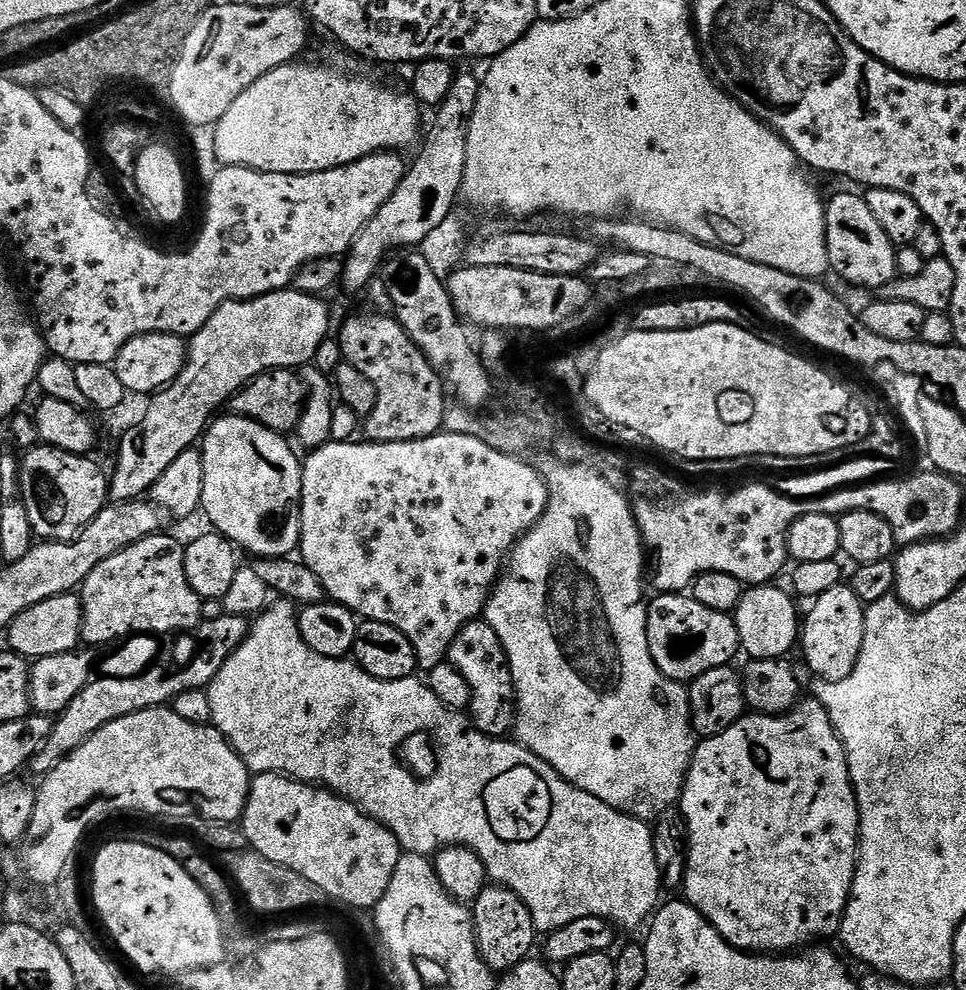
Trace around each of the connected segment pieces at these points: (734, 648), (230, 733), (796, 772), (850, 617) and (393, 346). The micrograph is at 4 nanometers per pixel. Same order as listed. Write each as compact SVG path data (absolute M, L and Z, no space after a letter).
M660 594L655 597L656 601L651 601L648 604L648 641L650 642L650 654L654 658L654 662L658 666L658 670L662 670L662 674L667 680L674 680L677 682L691 682L697 680L702 674L706 674L706 670L714 670L715 668L726 668L733 663L736 652L741 651L740 639L738 638L738 630L736 629L735 619L727 612L718 612L710 610L706 606L702 606L702 602L698 602L690 594Z
M280 598L255 617L254 623L248 629L248 637L228 657L228 661L224 663L222 670L218 670L206 691L210 698L212 724L228 739L228 745L240 755L249 773L276 772L279 776L288 776L291 780L300 780L304 784L314 784L335 792L342 799L356 805L367 816L372 816L386 830L390 830L390 834L394 834L405 853L432 858L441 848L471 848L486 866L489 881L493 885L508 888L528 907L537 933L556 932L562 926L570 926L570 922L578 922L578 918L591 916L602 918L620 930L636 928L644 919L645 923L662 900L652 828L637 816L628 816L625 812L614 810L606 806L606 802L578 790L570 782L563 780L550 765L542 762L542 758L538 758L521 744L508 738L482 734L472 727L464 712L455 712L442 706L442 702L438 702L437 696L428 689L427 683L423 679L416 679L415 675L411 675L405 680L379 680L366 674L354 662L327 660L324 656L314 654L308 649L300 633L297 609L289 601Z
M801 699L791 712L786 712L783 716L745 714L738 722L734 722L734 726L730 726L730 730L722 730L722 734L701 739L696 745L696 753L692 755L690 770L684 779L678 812L688 827L688 865L684 875L683 899L703 914L706 922L710 922L710 926L714 926L714 930L722 934L727 944L741 952L752 954L788 954L793 950L827 941L824 940L827 936L835 937L839 933L856 877L860 847L860 811L856 792L852 788L846 750L826 710L816 699Z
M844 582L811 601L809 608L812 609L802 620L798 648L804 651L804 660L815 679L833 684L842 682L842 678L850 678L854 666L858 666L858 654L862 654L865 607L858 594Z
M388 314L352 316L341 326L338 341L343 363L358 370L358 374L366 374L366 378L374 382L376 405L362 424L365 441L394 444L425 440L445 427L446 385L399 321Z

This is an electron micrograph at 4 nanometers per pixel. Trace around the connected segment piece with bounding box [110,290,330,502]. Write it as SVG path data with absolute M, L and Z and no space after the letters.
M285 290L253 300L231 300L223 304L210 322L187 341L188 361L184 363L180 377L151 397L152 405L137 428L119 437L116 469L110 472L111 499L131 502L147 497L154 482L166 474L170 462L203 437L208 425L221 411L219 408L223 404L225 407L257 376L278 368L300 370L311 365L315 352L330 336L328 308L322 301L319 295Z

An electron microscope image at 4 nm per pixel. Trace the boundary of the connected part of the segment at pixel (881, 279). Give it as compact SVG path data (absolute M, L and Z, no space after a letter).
M840 192L831 201L827 201L824 209L824 221L826 222L826 246L828 247L828 262L833 273L837 272L848 284L856 288L876 288L883 290L885 286L897 279L896 245L886 238L886 232L874 214L870 206L864 200L863 195L855 196L852 192Z

